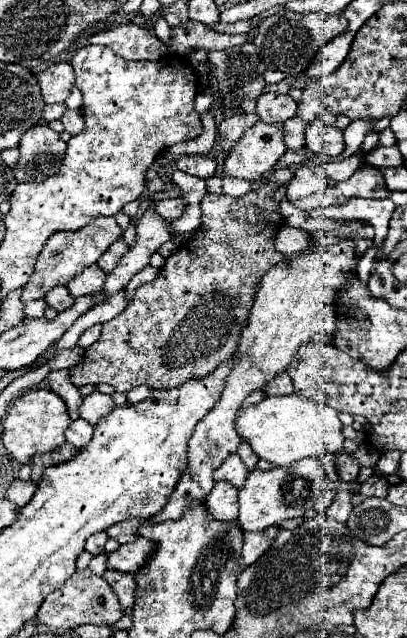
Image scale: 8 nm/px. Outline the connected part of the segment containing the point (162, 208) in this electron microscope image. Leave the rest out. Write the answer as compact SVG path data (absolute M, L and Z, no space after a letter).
M162 199L154 203L154 209L164 219L178 219L182 213L178 211L178 199Z

